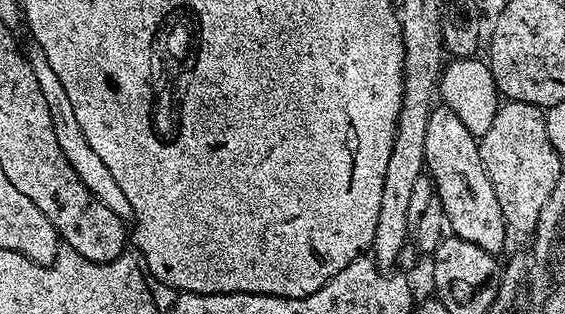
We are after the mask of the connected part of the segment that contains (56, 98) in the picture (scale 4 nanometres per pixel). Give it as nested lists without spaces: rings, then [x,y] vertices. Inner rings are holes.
[[[31,43],[29,47],[25,49],[26,59],[32,66],[32,74],[36,74],[36,82],[40,82],[44,102],[48,102],[48,114],[52,114],[52,131],[56,133],[56,142],[60,145],[60,150],[64,150],[64,158],[68,158],[68,166],[76,170],[76,178],[80,178],[80,182],[84,182],[84,186],[88,186],[91,194],[100,202],[104,202],[104,206],[108,206],[112,214],[116,214],[123,222],[129,221],[134,215],[132,206],[129,205],[128,198],[124,198],[124,190],[120,190],[120,185],[116,183],[116,178],[112,178],[108,166],[104,166],[104,161],[88,143],[84,129],[80,127],[80,122],[72,111],[72,102],[68,102],[68,94],[64,91],[64,86],[60,86],[60,78],[56,78],[56,70],[48,66],[48,58],[39,44]]]

